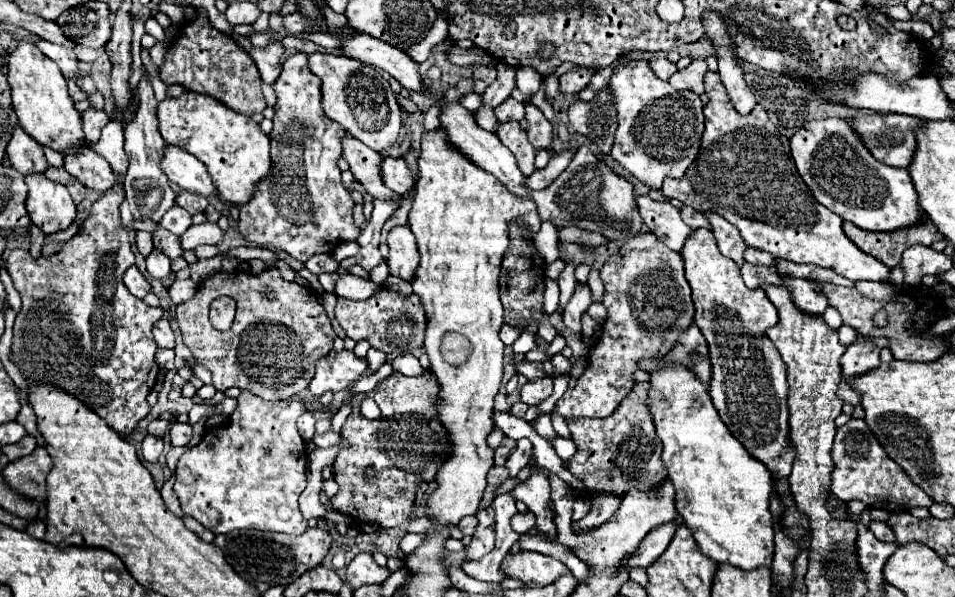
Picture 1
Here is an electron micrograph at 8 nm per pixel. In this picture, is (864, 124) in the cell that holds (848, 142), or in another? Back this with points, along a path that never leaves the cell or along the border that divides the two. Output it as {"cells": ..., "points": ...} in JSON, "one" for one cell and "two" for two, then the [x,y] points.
{"cells":"two","points":[[850,121],[851,125],[855,128],[856,134],[859,134],[864,146],[867,146],[867,149],[876,160],[893,167],[908,170]]}

